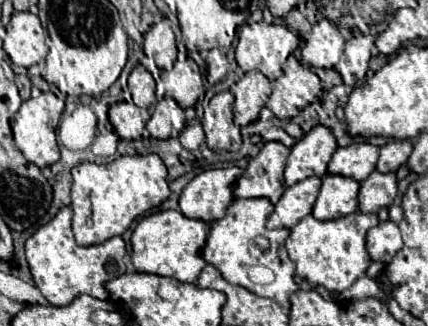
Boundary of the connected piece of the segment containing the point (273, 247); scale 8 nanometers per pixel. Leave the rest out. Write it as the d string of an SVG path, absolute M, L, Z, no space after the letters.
M239 198L227 210L227 216L211 224L211 234L203 248L203 258L223 272L223 278L231 284L239 284L257 296L265 296L289 308L289 294L299 286L293 280L295 264L287 256L285 240L289 228L269 230L265 224L273 212L273 204L267 198Z

